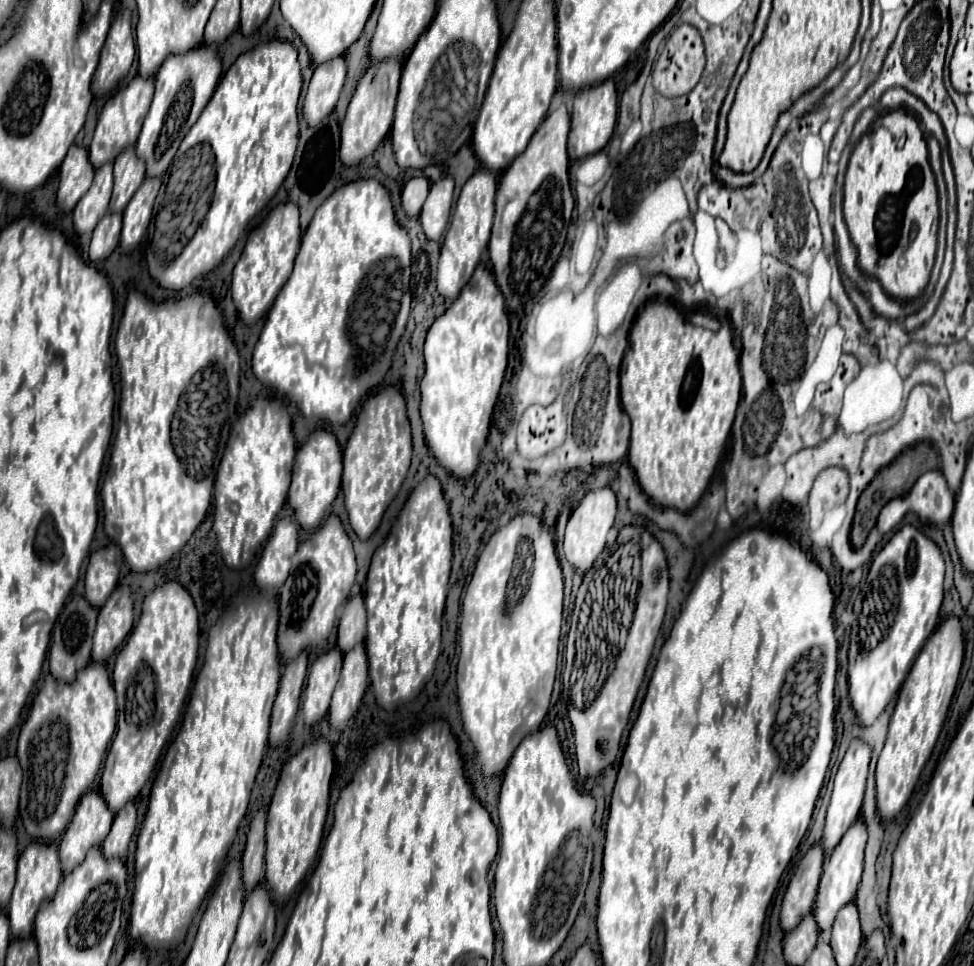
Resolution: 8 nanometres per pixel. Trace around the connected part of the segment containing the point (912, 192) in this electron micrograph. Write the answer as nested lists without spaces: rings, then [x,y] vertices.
[[[903,109],[887,111],[877,121],[881,129],[871,129],[869,137],[873,141],[875,161],[865,161],[863,177],[845,177],[843,183],[843,217],[851,233],[851,241],[857,247],[859,267],[879,279],[883,291],[895,299],[913,299],[923,293],[937,249],[937,225],[939,225],[939,207],[937,207],[937,187],[935,177],[927,159],[927,143],[919,129],[919,123],[913,115]]]

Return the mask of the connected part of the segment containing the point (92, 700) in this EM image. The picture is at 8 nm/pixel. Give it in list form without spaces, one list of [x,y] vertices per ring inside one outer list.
[[[91,661],[73,683],[47,677],[37,691],[17,739],[17,759],[23,767],[19,817],[33,839],[57,839],[73,817],[75,805],[95,781],[115,733],[115,691],[105,665]]]

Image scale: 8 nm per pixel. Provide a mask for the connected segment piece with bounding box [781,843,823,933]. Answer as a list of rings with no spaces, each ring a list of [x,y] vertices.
[[[815,843],[801,859],[795,875],[791,877],[781,905],[781,927],[791,931],[811,909],[817,895],[817,885],[821,879],[823,865],[823,845]]]

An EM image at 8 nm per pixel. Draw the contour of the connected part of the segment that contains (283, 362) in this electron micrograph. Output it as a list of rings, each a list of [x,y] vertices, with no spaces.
[[[355,179],[351,183],[345,183],[337,187],[315,211],[307,231],[303,233],[299,253],[295,257],[295,269],[291,271],[291,277],[287,279],[287,285],[283,285],[283,293],[275,299],[275,305],[271,307],[271,313],[267,315],[265,327],[261,331],[261,337],[255,345],[253,351],[253,371],[259,381],[269,383],[275,387],[279,393],[285,393],[291,401],[297,403],[299,411],[303,417],[321,417],[331,423],[345,423],[349,417],[355,413],[367,391],[373,387],[379,387],[385,379],[385,373],[389,371],[391,357],[395,351],[395,343],[399,341],[407,317],[409,317],[409,303],[411,303],[411,289],[409,289],[409,279],[411,279],[411,245],[409,245],[409,235],[405,229],[395,219],[393,213],[393,203],[389,197],[389,191],[377,181],[377,179]]]

